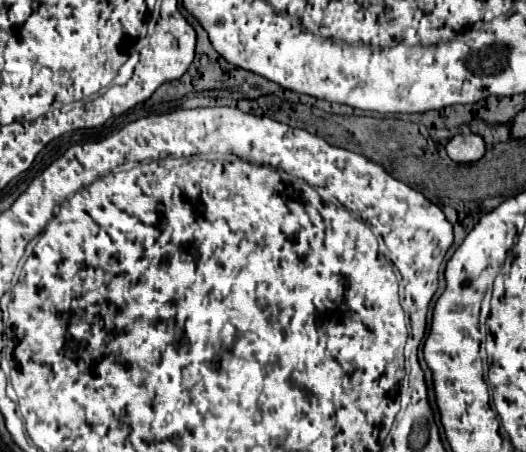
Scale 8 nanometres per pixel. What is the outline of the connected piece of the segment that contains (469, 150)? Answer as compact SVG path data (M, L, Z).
M480 134L468 138L452 138L446 144L446 152L454 162L476 162L486 154L486 142Z

